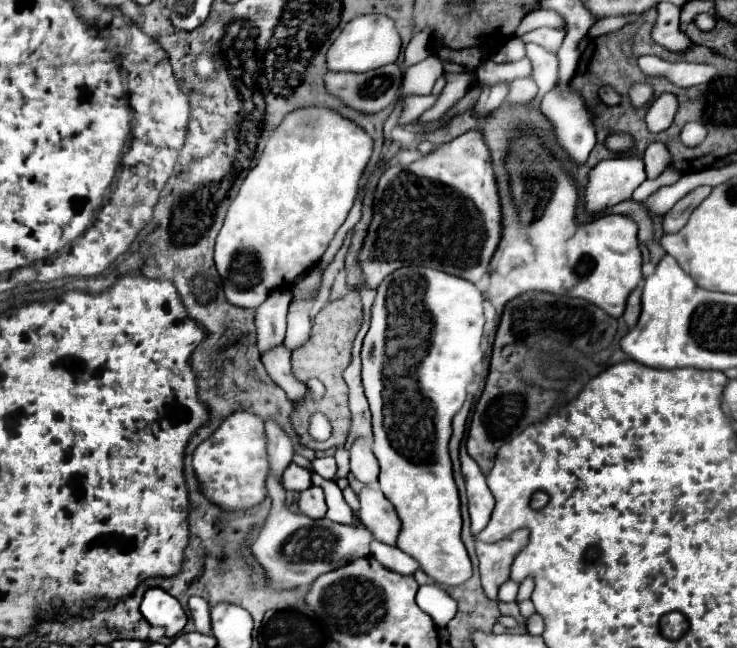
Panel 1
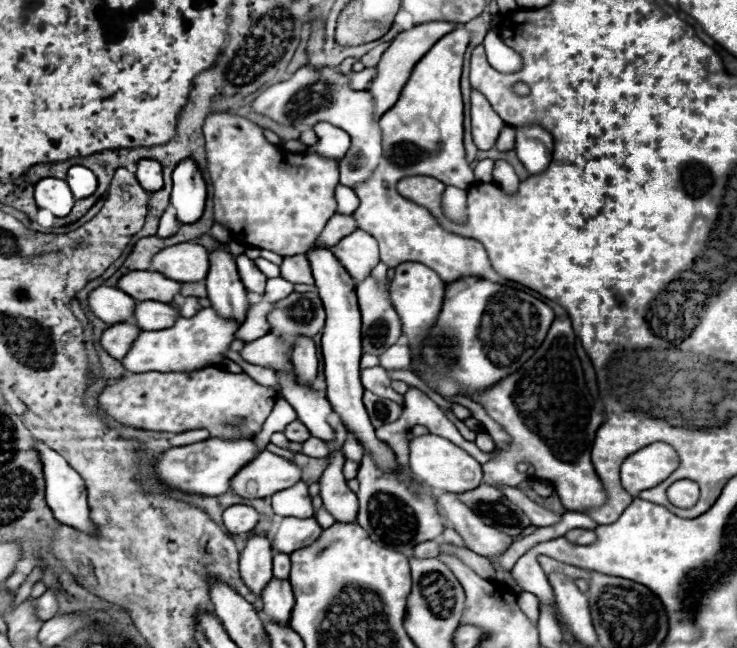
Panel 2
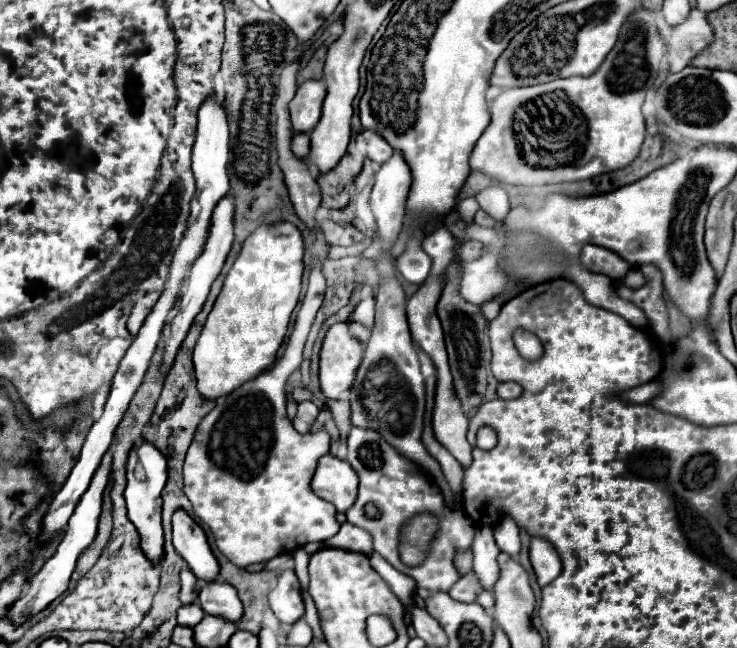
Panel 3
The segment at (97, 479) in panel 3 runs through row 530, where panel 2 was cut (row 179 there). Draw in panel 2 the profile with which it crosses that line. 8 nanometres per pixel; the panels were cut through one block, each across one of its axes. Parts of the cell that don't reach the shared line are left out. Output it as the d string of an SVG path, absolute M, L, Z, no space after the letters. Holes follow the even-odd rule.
M72 166L68 170L66 182L68 182L68 186L70 186L70 190L72 190L76 200L88 198L96 190L96 176L88 168L84 168L84 166Z

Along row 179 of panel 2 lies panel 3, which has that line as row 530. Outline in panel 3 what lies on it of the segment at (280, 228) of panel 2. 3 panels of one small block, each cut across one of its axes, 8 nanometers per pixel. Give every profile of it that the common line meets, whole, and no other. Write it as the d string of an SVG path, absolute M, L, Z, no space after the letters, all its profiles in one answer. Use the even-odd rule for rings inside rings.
M314 264L304 302L298 310L296 324L286 342L282 358L276 360L272 368L268 368L254 380L242 384L242 388L236 388L228 396L220 398L218 404L198 424L194 440L186 454L184 494L192 502L194 514L212 530L218 550L240 568L246 568L254 562L272 560L282 552L290 554L308 542L324 542L340 530L334 504L318 498L310 488L318 460L330 452L330 434L324 430L318 430L316 434L300 434L294 430L286 416L286 380L294 370L298 370L302 362L304 342L322 304L324 288L326 282L322 276L322 268L320 264Z

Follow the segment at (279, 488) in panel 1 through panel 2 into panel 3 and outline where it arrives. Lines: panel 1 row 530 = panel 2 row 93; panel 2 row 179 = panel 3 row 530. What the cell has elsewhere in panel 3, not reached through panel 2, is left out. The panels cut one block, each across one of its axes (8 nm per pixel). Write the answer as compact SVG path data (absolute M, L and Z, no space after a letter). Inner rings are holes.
M344 522L340 532L336 536L332 536L330 540L326 540L326 546L336 546L342 550L354 550L360 554L370 554L372 552L372 536L368 530Z

